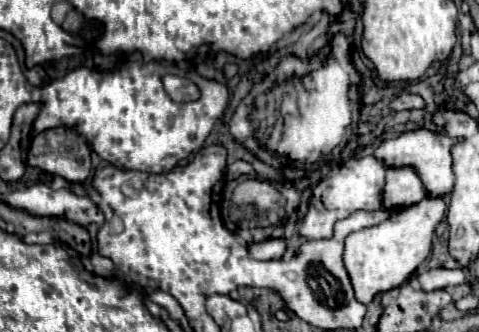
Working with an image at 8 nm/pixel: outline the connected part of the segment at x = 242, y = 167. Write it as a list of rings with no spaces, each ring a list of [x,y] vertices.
[[[237,160],[237,162],[233,162],[233,164],[227,166],[227,180],[235,180],[235,178],[247,176],[247,174],[251,174],[251,172],[253,172],[253,168],[251,168],[249,162]]]

